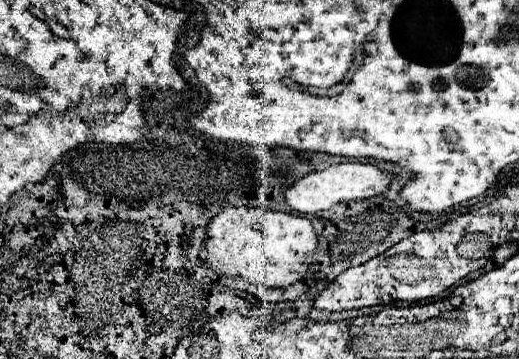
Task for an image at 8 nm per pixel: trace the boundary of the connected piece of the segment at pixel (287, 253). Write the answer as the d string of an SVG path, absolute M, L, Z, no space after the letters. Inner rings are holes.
M223 207L209 223L201 259L223 275L241 275L251 283L286 288L307 271L305 259L317 249L317 235L309 219L293 213L267 211L259 207Z

